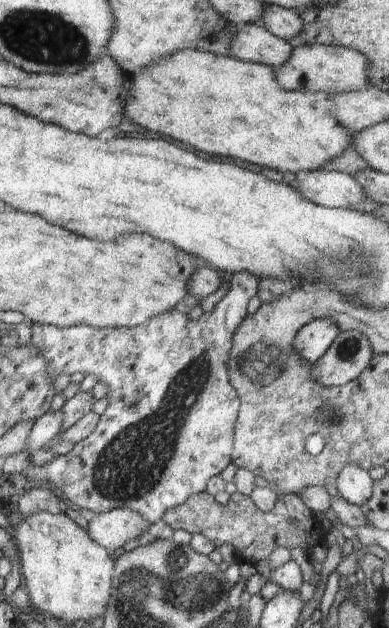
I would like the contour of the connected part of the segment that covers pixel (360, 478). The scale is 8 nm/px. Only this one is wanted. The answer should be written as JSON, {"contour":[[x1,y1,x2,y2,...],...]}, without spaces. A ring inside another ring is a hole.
{"contour":[[349,463,341,466,334,484,338,496,355,506,366,502,372,493,372,480,369,474,356,464]]}

